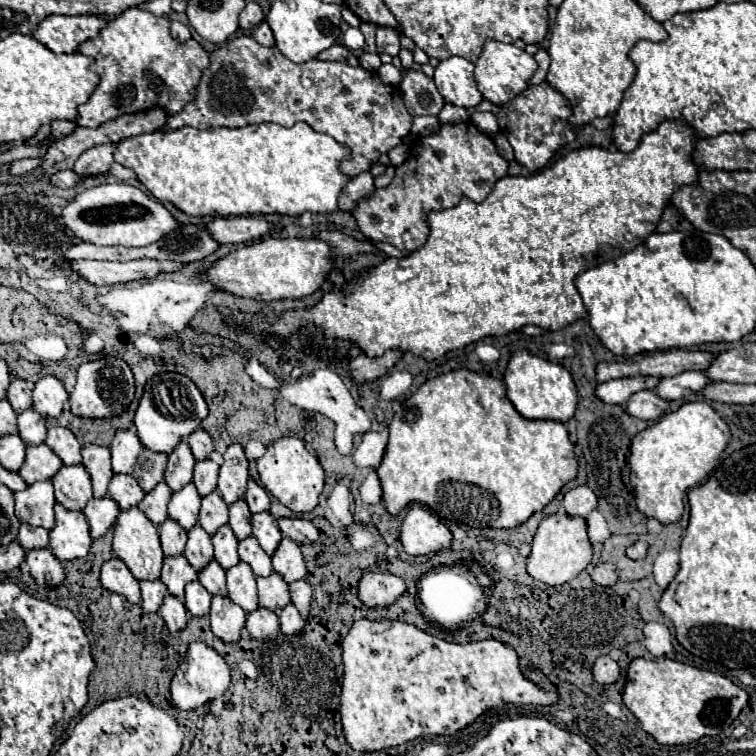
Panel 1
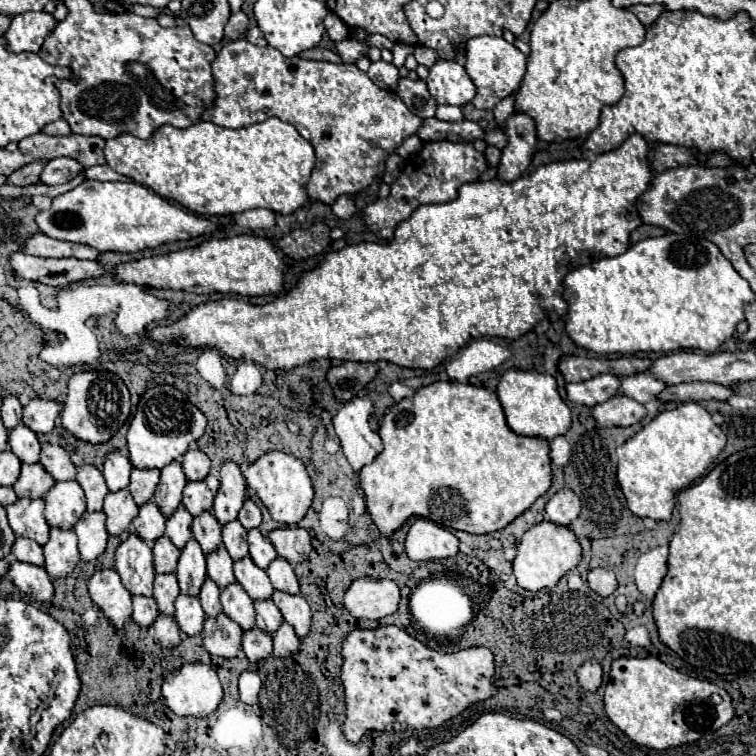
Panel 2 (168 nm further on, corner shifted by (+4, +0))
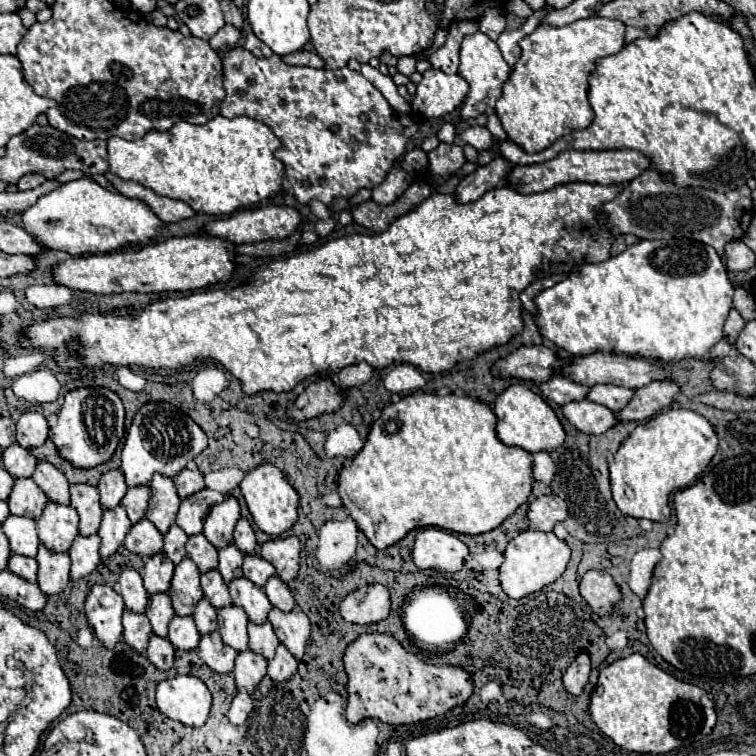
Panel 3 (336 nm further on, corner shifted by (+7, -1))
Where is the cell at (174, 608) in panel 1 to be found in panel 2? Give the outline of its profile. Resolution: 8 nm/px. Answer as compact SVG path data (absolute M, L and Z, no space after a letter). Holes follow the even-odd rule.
M160 615L154 623L154 641L162 647L176 647L180 643L180 629L172 617Z

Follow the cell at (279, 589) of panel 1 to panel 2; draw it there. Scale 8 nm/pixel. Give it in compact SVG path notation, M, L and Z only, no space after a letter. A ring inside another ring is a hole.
M272 599L256 601L254 607L256 607L256 627L274 635L276 629L282 625L282 615L280 615L278 607L274 605L274 601Z

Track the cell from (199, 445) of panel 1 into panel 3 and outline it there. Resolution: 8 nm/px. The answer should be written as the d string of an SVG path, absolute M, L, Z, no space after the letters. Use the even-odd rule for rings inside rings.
M187 466L175 476L175 486L177 486L179 498L187 498L187 496L203 490L205 488L205 480L203 480L203 474L201 474L199 468Z

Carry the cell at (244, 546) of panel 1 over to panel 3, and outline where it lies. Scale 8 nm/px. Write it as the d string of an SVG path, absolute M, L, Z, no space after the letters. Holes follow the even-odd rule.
M241 576L241 578L235 578L229 582L229 592L231 592L233 604L243 608L251 622L263 624L267 620L271 602L263 588L253 584L249 578Z

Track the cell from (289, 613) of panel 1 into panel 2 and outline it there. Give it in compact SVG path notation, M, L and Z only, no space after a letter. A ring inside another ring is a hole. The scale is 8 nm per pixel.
M282 623L272 639L274 639L274 651L272 653L278 659L286 659L288 655L294 655L298 645L300 645L300 639L296 637L294 629L288 623Z

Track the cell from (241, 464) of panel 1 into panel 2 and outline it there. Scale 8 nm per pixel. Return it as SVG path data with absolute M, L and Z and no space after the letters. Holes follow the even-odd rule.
M228 461L220 469L220 491L214 499L214 517L218 519L218 523L224 525L236 519L244 499L246 499L246 481L240 473L240 467Z

